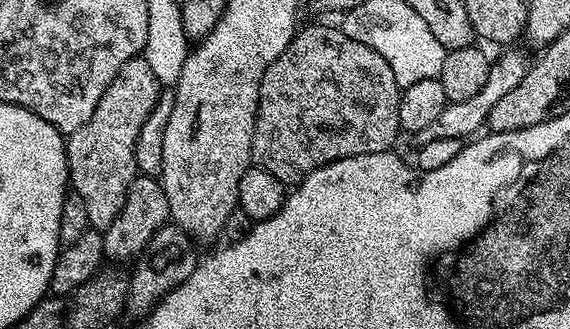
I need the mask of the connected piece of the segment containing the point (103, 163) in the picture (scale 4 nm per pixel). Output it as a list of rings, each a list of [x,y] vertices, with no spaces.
[[[138,55],[106,86],[106,94],[94,106],[90,122],[70,133],[66,140],[68,149],[68,178],[71,191],[78,193],[82,202],[86,202],[86,218],[92,230],[103,230],[118,218],[118,210],[126,202],[126,194],[137,178],[134,162],[134,146],[142,122],[154,110],[162,91],[158,78],[150,70],[143,55]]]

